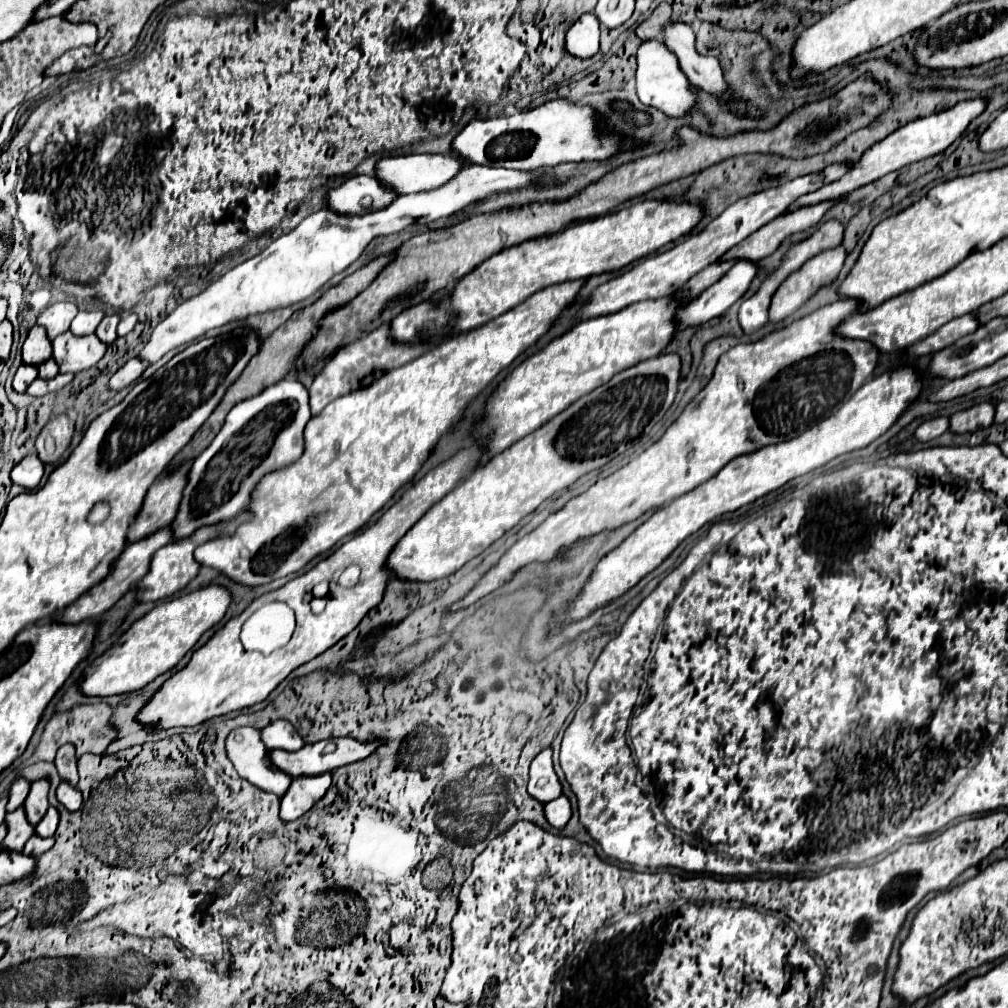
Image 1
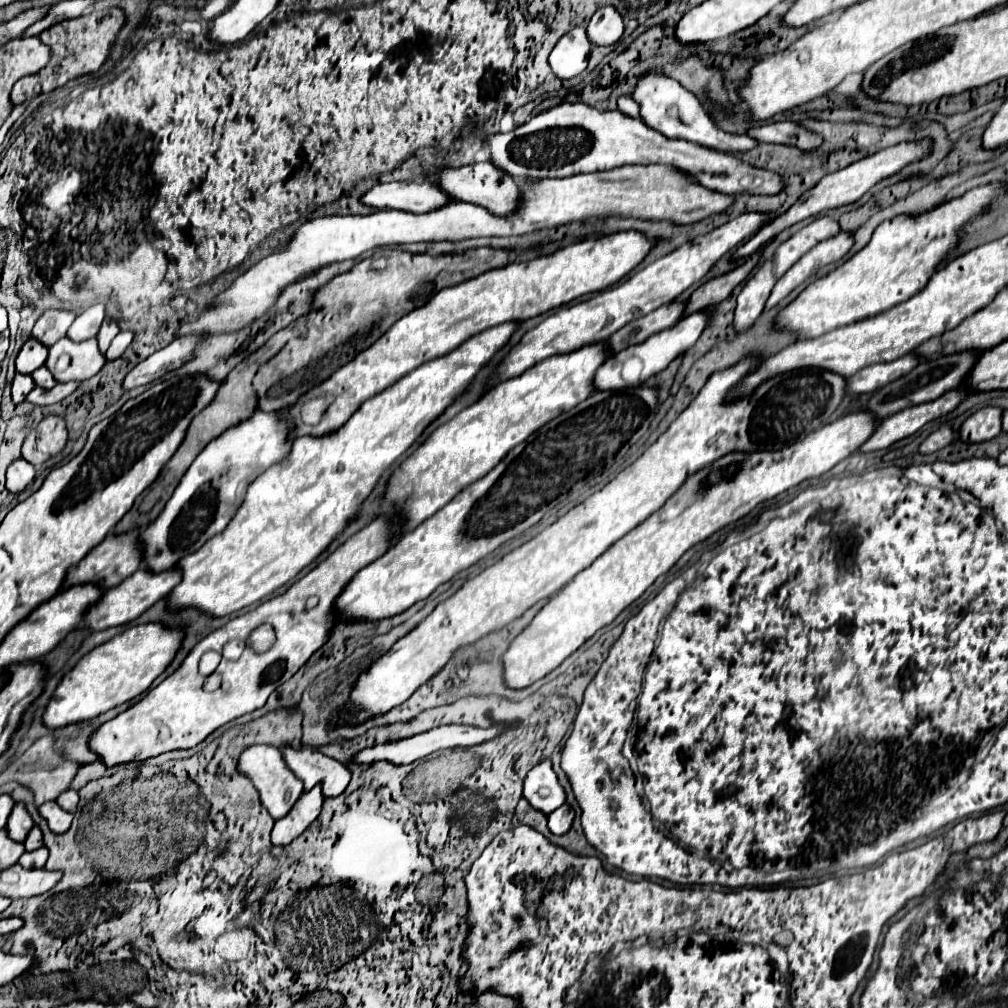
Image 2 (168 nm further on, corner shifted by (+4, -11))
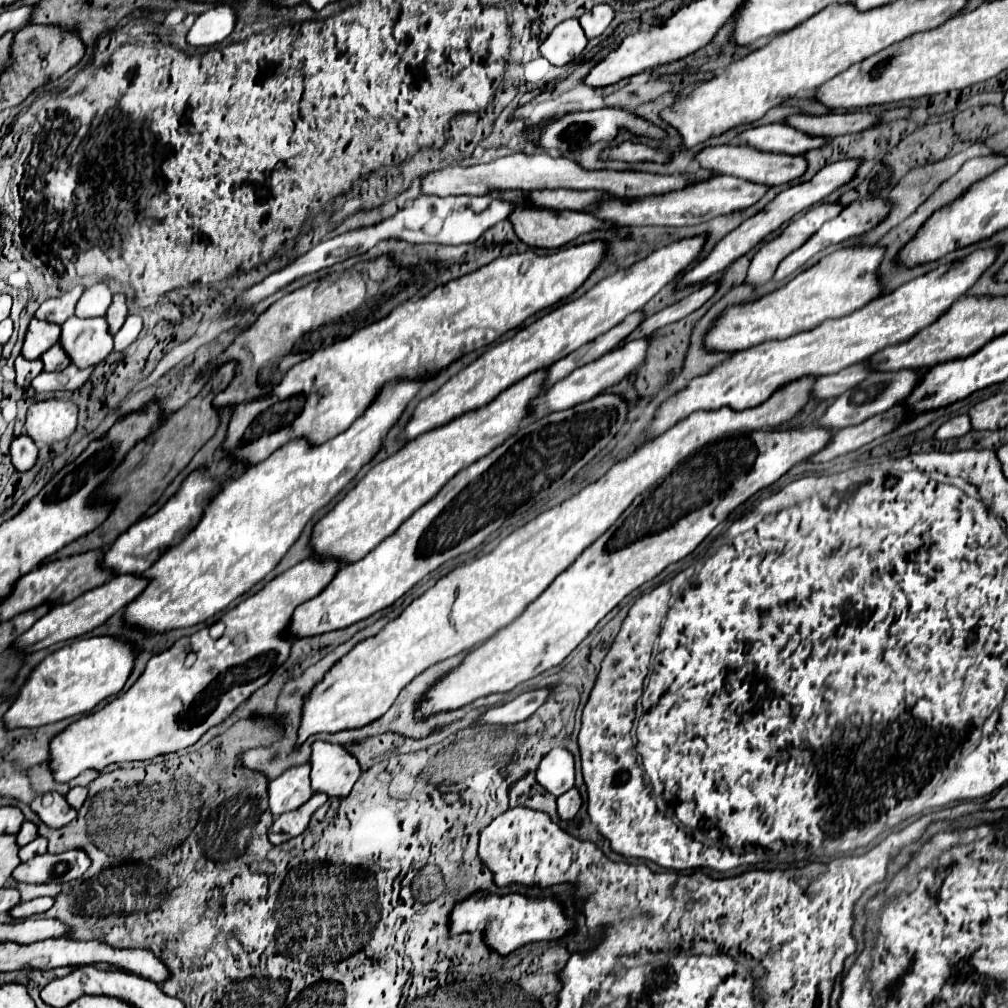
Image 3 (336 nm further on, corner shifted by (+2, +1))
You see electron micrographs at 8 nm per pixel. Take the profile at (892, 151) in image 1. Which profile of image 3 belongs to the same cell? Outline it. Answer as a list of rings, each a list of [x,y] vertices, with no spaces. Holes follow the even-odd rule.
[[[843,159],[843,161],[837,161],[837,163],[831,163],[827,167],[823,167],[811,181],[805,181],[805,183],[799,183],[799,185],[793,185],[789,187],[787,191],[779,193],[769,205],[765,205],[763,211],[759,211],[757,215],[753,215],[751,219],[747,219],[743,225],[739,225],[735,231],[731,231],[729,235],[725,235],[717,245],[715,249],[699,263],[693,265],[693,269],[689,269],[683,279],[681,279],[681,287],[683,285],[693,285],[693,283],[701,283],[701,281],[707,281],[711,275],[717,275],[719,271],[723,271],[727,265],[731,265],[735,259],[739,259],[741,255],[745,255],[749,249],[753,249],[759,241],[763,241],[769,233],[773,233],[775,229],[779,229],[783,223],[787,223],[791,217],[795,217],[797,213],[801,213],[803,209],[823,201],[827,195],[831,195],[835,189],[847,185],[855,175],[857,175],[857,169],[861,165],[861,159]]]

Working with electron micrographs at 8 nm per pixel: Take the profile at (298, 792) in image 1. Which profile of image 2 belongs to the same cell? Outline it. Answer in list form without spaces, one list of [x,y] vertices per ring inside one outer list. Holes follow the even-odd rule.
[[[319,787],[303,793],[301,801],[295,803],[293,811],[289,811],[289,815],[285,815],[283,819],[275,821],[275,827],[271,831],[271,843],[289,845],[293,839],[297,839],[319,817],[321,805],[323,805],[323,795]]]

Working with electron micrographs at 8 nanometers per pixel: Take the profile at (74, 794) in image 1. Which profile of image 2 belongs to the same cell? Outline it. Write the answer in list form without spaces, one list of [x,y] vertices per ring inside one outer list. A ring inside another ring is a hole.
[[[55,801],[43,803],[43,805],[39,807],[39,815],[47,821],[49,829],[51,829],[53,833],[57,833],[57,835],[65,833],[65,831],[71,827],[71,821],[73,821],[73,815],[67,813],[67,811],[63,811],[61,807],[57,807]]]

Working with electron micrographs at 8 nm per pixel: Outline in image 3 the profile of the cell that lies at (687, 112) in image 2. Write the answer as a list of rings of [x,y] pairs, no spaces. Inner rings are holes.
[[[771,123],[771,125],[763,125],[755,129],[745,129],[739,133],[739,141],[761,151],[791,153],[791,155],[805,153],[825,143],[823,137],[809,137],[783,123]]]

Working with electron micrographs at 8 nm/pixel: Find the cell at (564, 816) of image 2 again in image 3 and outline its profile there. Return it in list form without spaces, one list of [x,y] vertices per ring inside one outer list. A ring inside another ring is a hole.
[[[575,787],[569,789],[567,793],[563,793],[561,797],[557,797],[557,811],[559,811],[559,817],[565,821],[573,819],[577,815],[579,807],[581,807],[581,795]]]

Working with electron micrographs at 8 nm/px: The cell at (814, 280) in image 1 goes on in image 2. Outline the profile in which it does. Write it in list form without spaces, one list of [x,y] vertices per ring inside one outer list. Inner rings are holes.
[[[841,231],[839,235],[833,235],[825,241],[821,241],[819,245],[815,245],[811,251],[807,251],[803,255],[801,261],[797,261],[773,287],[771,297],[767,299],[765,309],[769,311],[771,307],[775,307],[783,297],[787,297],[797,285],[801,285],[803,281],[807,281],[811,275],[815,275],[821,267],[839,261],[841,257],[845,257],[845,253],[853,247],[855,239],[853,233]]]

